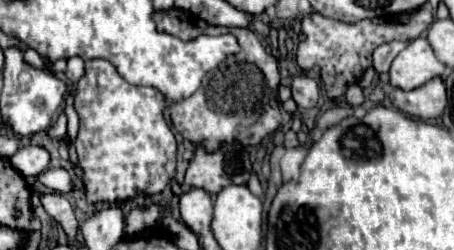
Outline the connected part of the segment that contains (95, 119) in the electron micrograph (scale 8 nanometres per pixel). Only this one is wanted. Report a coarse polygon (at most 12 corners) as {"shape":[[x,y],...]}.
{"shape":[[86,61],[74,141],[92,203],[176,169],[164,95]]}

